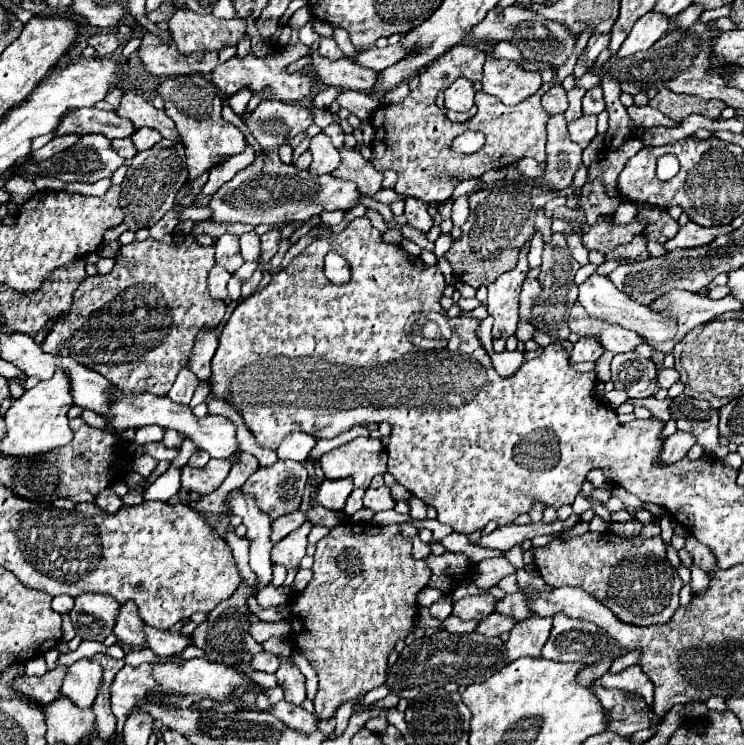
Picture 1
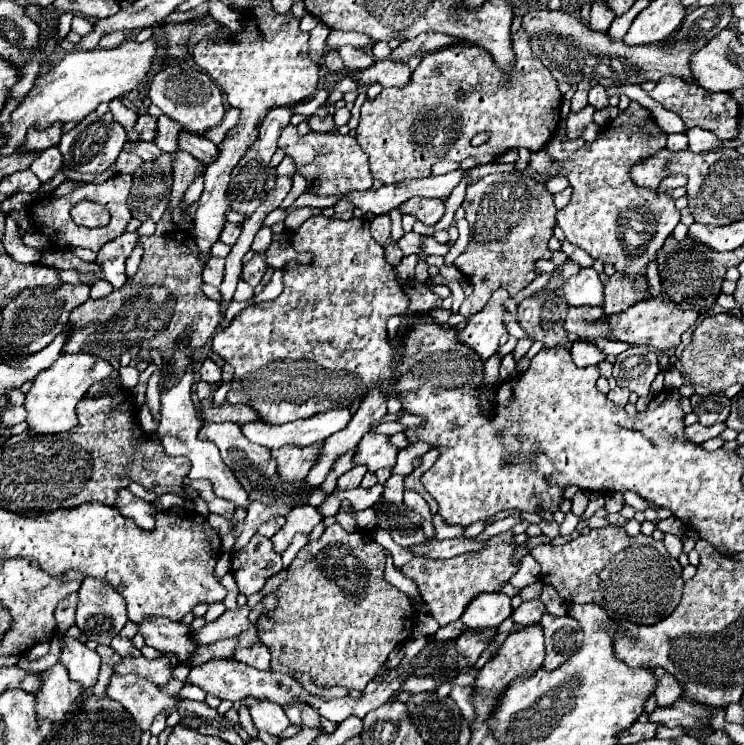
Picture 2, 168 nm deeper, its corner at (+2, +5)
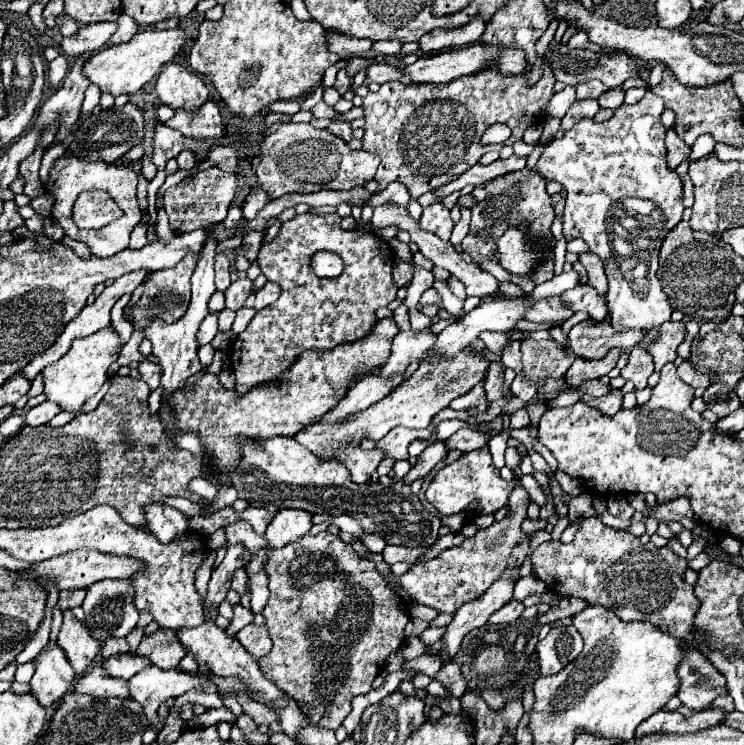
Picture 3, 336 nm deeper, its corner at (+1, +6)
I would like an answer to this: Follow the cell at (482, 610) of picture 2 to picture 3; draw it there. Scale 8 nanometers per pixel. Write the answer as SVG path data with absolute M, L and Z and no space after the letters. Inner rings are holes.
M520 601L506 603L500 611L496 611L496 613L488 619L488 623L490 623L490 625L508 625L508 623L520 619L522 611L524 611L524 605L522 605Z

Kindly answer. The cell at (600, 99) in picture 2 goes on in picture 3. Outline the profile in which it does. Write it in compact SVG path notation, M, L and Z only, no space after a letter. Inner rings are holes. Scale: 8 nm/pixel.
M620 85L620 87L616 87L616 89L610 89L610 91L606 91L604 95L600 95L598 103L600 103L600 107L618 109L618 107L624 103L624 89L622 89L622 85Z

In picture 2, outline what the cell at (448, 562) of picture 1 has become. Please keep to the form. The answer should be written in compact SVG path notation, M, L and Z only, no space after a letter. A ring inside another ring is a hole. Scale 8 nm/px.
M503 532L493 536L487 542L487 548L483 548L481 552L467 552L447 560L415 556L401 568L401 572L417 582L421 598L425 600L425 604L429 604L431 616L439 622L439 626L447 626L461 618L463 608L479 592L500 592L501 587L510 581L511 576L517 572L517 566L511 564L513 548L513 534Z

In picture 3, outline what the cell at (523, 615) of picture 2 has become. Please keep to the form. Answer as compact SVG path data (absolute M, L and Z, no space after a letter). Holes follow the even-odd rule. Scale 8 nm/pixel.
M566 597L560 601L560 605L556 609L550 609L546 615L538 615L540 623L554 623L566 617L572 617L580 611L584 611L588 607L588 603L584 599L576 599L576 597Z

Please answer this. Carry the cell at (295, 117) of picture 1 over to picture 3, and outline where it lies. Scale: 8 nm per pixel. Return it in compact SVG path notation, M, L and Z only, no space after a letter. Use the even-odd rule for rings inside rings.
M334 121L330 127L328 127L330 133L334 133L336 137L344 139L346 143L352 141L352 129L350 129L350 123L340 123L340 121Z

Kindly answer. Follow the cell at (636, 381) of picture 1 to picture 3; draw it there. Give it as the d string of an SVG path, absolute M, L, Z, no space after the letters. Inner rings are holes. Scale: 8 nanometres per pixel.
M634 347L630 353L628 365L622 369L622 377L630 379L636 389L644 389L648 385L648 377L654 373L652 355L640 347Z

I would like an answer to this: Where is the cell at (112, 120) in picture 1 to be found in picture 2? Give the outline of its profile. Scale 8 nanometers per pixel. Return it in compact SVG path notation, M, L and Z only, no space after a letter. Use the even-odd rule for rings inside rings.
M143 114L143 116L139 116L137 118L137 122L135 122L135 132L139 134L139 138L141 140L153 140L155 138L155 124L157 124L157 120L153 118L153 116L149 116L149 114Z

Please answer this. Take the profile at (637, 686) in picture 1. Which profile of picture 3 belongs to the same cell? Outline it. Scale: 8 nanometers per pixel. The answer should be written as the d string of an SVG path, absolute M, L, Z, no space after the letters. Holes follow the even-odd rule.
M688 651L684 663L678 669L680 675L680 691L678 697L684 707L702 711L712 705L712 701L720 695L726 695L726 677L712 667L704 655L698 651Z

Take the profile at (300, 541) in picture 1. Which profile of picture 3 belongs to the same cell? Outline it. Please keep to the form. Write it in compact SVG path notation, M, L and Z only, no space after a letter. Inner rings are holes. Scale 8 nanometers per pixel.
M284 509L274 515L270 525L266 527L264 537L268 539L270 547L278 549L306 535L310 529L312 529L312 515L308 515L306 511Z

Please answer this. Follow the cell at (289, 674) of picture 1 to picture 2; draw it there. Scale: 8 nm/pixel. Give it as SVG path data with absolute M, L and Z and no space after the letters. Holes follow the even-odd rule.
M295 700L291 704L285 704L285 712L287 718L291 720L291 724L301 724L301 728L317 728L319 724L319 714L313 710L313 706L307 706L301 700Z

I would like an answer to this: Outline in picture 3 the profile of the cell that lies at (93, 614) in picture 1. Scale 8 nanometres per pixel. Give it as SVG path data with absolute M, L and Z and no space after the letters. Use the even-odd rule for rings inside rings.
M104 579L90 585L82 609L86 613L86 627L90 635L100 643L104 643L108 637L126 637L138 623L138 609L134 605L134 587L132 583L128 583L128 579L126 581Z

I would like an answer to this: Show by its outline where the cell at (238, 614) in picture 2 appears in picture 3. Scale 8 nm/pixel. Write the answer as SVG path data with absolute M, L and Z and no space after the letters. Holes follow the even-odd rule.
M238 603L238 605L234 605L234 619L230 621L228 633L234 635L234 633L238 633L242 627L246 627L246 625L252 623L252 621L254 621L254 613Z

